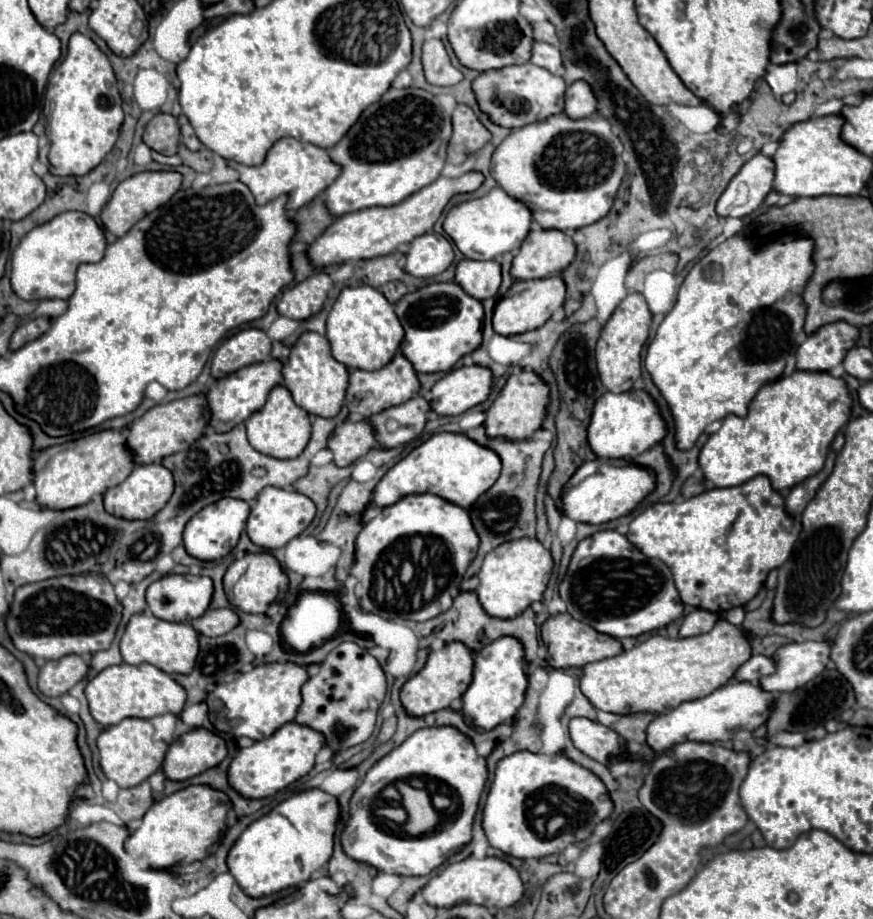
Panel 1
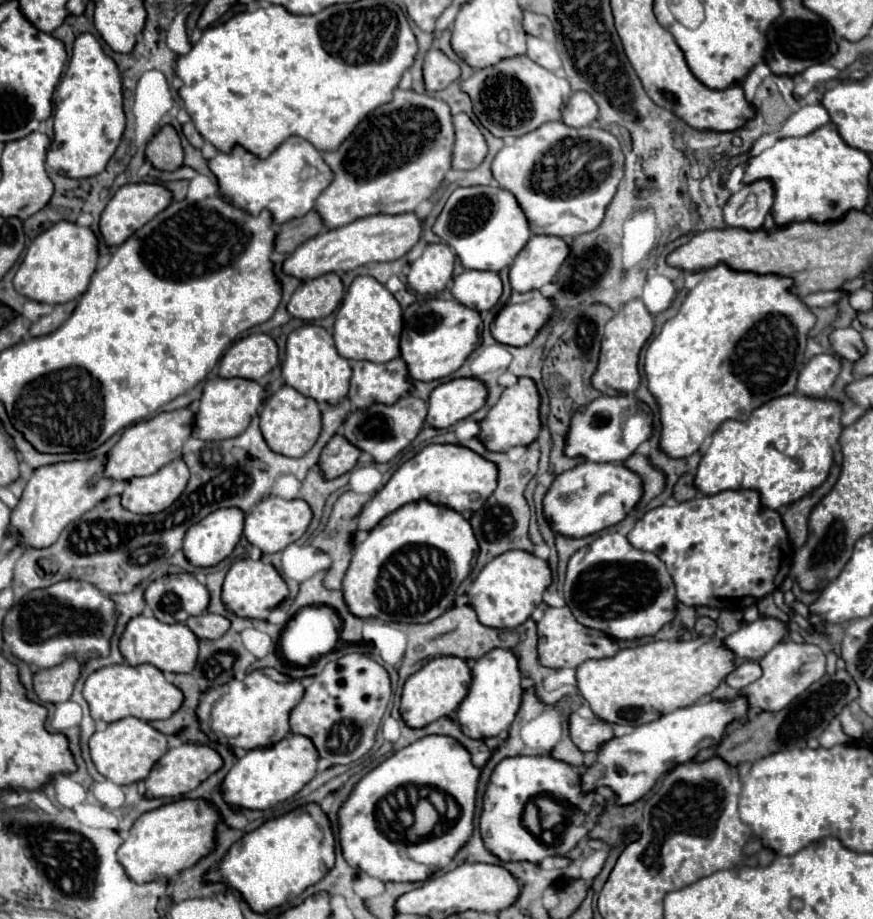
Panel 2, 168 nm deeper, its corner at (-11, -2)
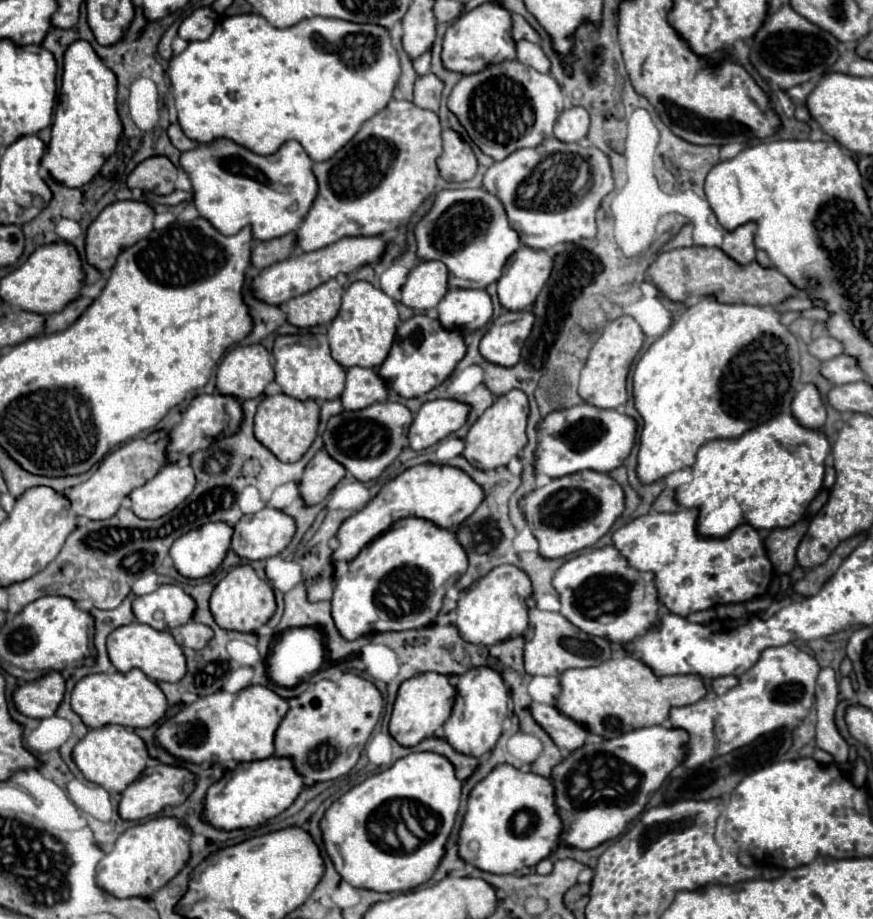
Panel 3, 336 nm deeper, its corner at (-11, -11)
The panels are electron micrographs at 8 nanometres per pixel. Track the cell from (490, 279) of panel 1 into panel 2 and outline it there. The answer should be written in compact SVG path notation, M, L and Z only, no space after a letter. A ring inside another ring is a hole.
M467 269L453 279L451 291L459 303L477 311L485 311L499 301L503 293L503 283L499 273L495 271Z

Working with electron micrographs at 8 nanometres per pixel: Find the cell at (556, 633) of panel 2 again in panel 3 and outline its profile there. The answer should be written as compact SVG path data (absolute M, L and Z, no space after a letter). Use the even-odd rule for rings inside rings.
M529 608L529 624L531 636L523 648L523 662L525 672L531 676L559 676L569 668L589 668L611 658L609 640L579 630L557 612Z

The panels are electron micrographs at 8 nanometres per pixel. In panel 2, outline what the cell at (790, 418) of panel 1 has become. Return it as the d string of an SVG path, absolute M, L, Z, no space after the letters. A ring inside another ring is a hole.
M789 393L775 397L761 407L757 407L747 421L725 421L715 433L709 449L705 451L695 485L703 493L721 493L727 489L757 489L761 493L763 505L769 509L779 509L805 497L817 489L829 475L833 465L833 447L837 445L843 425L841 425L841 403L835 399L815 399L799 393Z

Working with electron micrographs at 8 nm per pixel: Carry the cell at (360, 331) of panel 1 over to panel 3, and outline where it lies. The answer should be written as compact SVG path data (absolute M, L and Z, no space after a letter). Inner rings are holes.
M353 282L343 294L343 304L335 320L327 328L327 338L333 358L343 366L361 366L361 368L379 368L387 358L391 344L395 340L399 324L399 312L395 302L379 288L369 282Z

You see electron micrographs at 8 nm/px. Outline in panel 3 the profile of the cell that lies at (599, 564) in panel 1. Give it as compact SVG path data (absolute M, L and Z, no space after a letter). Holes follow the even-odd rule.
M605 546L569 558L553 576L553 588L561 600L561 614L587 634L607 638L611 642L627 642L635 634L643 634L657 618L659 598L653 584L653 574L643 574L625 566L623 556L613 548Z

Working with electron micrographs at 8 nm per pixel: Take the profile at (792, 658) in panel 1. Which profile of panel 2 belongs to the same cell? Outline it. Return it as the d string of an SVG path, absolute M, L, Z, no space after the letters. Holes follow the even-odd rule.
M783 641L775 645L759 661L759 665L763 665L763 677L747 685L747 689L743 689L741 695L747 695L749 707L763 707L765 711L779 711L787 707L799 693L809 689L811 683L819 681L825 675L825 653L821 653L817 645Z

